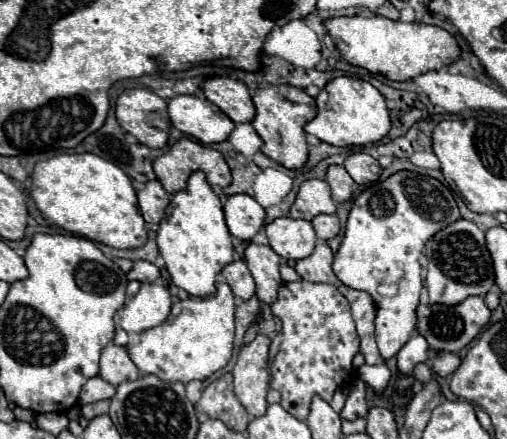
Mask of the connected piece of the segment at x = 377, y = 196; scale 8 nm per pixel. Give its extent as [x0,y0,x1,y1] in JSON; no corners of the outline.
[332,172,460,360]

